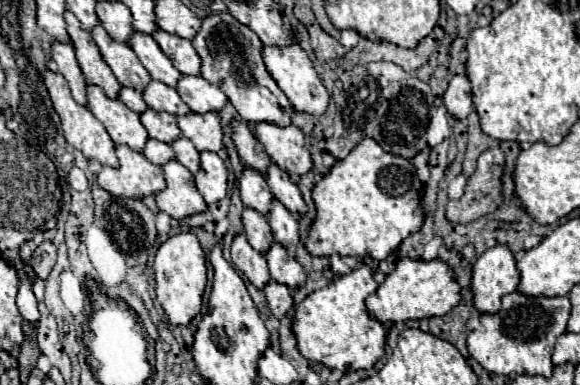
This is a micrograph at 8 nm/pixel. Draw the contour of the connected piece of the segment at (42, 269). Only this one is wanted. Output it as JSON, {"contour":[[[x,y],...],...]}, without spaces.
{"contour":[[[42,242],[34,250],[30,266],[32,266],[32,270],[36,272],[36,276],[40,280],[46,280],[50,270],[52,270],[52,266],[54,266],[54,262],[56,262],[56,248],[54,248],[54,244],[52,242]]]}

